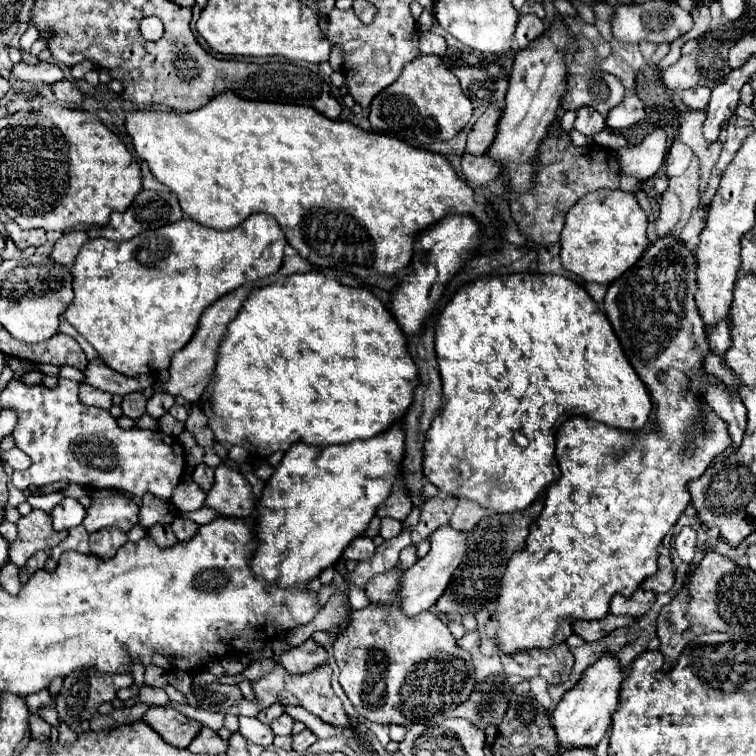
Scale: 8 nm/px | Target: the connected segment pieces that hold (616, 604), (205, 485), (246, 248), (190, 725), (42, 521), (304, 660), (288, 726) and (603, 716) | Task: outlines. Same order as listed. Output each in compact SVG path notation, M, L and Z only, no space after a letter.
M636 590L630 598L624 598L620 594L616 594L612 598L612 606L610 612L612 614L630 614L630 616L642 616L646 614L652 604L656 600L654 592L644 592L644 590Z
M200 464L200 466L196 466L192 478L204 492L208 492L212 488L212 484L214 484L214 470L208 468L206 464Z
M252 214L234 230L222 232L182 218L158 230L144 232L128 242L106 238L88 240L74 264L74 302L66 308L64 318L96 348L100 358L124 376L158 372L170 366L174 352L182 350L198 328L204 310L220 296L230 294L242 284L276 274L284 260L286 234L268 214Z
M150 706L144 714L144 720L172 746L188 748L188 744L196 738L202 724L186 718L172 706Z
M32 510L18 522L18 538L10 544L8 560L22 568L28 558L38 550L50 550L66 538L66 532L56 532L52 528L52 516L44 510Z
M308 638L302 646L284 652L280 656L280 664L286 668L286 672L290 674L304 674L304 672L312 672L312 668L318 668L320 664L324 664L328 658L324 646L316 644L312 638Z
M282 714L274 722L270 722L270 728L276 736L290 736L292 734L292 718L288 714Z
M606 654L596 664L592 664L584 678L562 696L556 710L550 714L550 722L558 734L560 748L594 748L610 728L610 716L618 706L618 692L624 680L622 668L616 656Z

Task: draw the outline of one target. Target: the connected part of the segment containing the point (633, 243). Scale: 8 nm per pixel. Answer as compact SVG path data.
M596 190L582 196L566 214L566 224L560 234L562 266L584 282L612 284L628 268L632 268L648 248L646 214L632 192Z

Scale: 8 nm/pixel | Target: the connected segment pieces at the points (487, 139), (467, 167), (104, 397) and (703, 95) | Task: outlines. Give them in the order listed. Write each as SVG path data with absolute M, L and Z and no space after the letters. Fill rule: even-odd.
M496 108L496 110L486 110L478 118L472 132L468 134L466 152L486 152L490 148L490 144L496 138L496 128L498 128L500 116L502 116L502 108Z
M464 154L462 170L470 186L482 186L482 184L492 182L502 172L502 166L500 162L492 160L488 154L482 154L482 156Z
M80 384L80 402L86 406L100 406L100 408L110 408L112 406L112 395L104 390L92 388L88 384Z
M696 86L696 88L684 92L684 104L692 110L706 110L708 100L710 100L710 88L706 88L706 86Z

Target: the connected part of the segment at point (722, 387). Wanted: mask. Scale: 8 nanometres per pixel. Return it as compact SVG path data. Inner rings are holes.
M724 382L712 384L704 394L710 408L716 408L718 416L728 424L730 438L734 446L740 446L746 428L746 406L742 404L740 396L734 394Z

